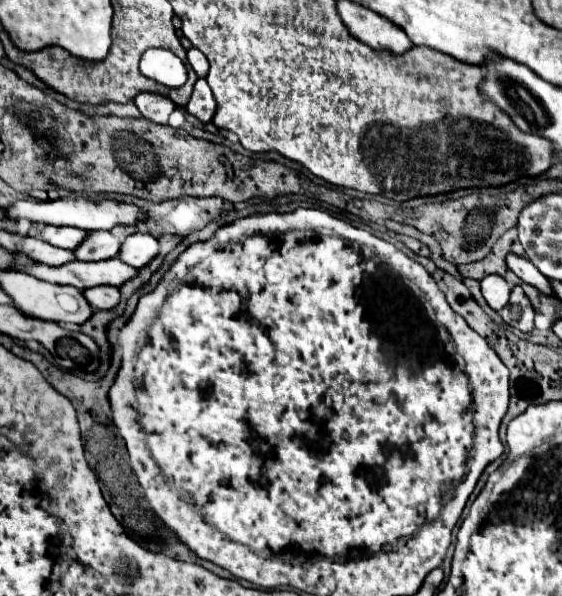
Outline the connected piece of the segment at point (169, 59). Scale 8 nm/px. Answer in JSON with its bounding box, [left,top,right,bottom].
[141,50,188,88]

